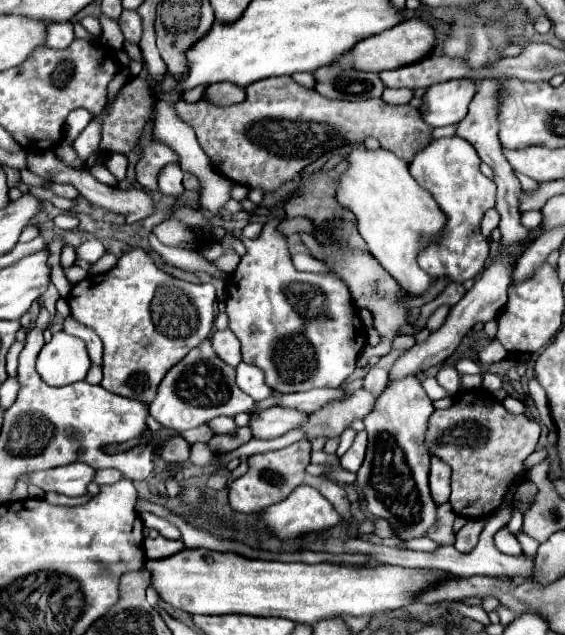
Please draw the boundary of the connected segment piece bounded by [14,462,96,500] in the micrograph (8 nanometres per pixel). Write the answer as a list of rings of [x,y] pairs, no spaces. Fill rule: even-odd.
[[[74,462],[68,466],[50,468],[44,472],[30,472],[28,480],[20,480],[14,490],[14,500],[28,498],[28,484],[42,488],[44,492],[58,492],[66,496],[84,496],[86,486],[94,478],[94,468],[82,462]]]

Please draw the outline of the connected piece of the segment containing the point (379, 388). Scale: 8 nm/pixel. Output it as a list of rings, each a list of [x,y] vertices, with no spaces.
[[[372,366],[364,378],[364,388],[370,392],[382,394],[388,382],[388,373],[380,366]]]

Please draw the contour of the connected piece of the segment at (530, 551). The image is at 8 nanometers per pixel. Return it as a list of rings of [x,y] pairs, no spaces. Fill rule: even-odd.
[[[522,531],[516,535],[516,538],[522,546],[523,553],[528,557],[535,557],[540,543],[536,542],[536,540],[530,538]]]

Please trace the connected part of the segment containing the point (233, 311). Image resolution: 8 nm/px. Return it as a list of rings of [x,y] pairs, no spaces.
[[[280,218],[268,220],[256,240],[242,238],[248,252],[240,260],[234,278],[228,280],[236,286],[236,290],[228,292],[226,300],[226,314],[230,320],[228,328],[242,344],[242,360],[258,366],[264,372],[266,384],[274,392],[288,394],[312,388],[340,388],[354,372],[356,358],[362,346],[366,346],[366,334],[362,330],[362,320],[358,318],[358,308],[352,304],[348,286],[336,274],[298,272],[292,266],[286,239],[278,231],[279,222]]]

